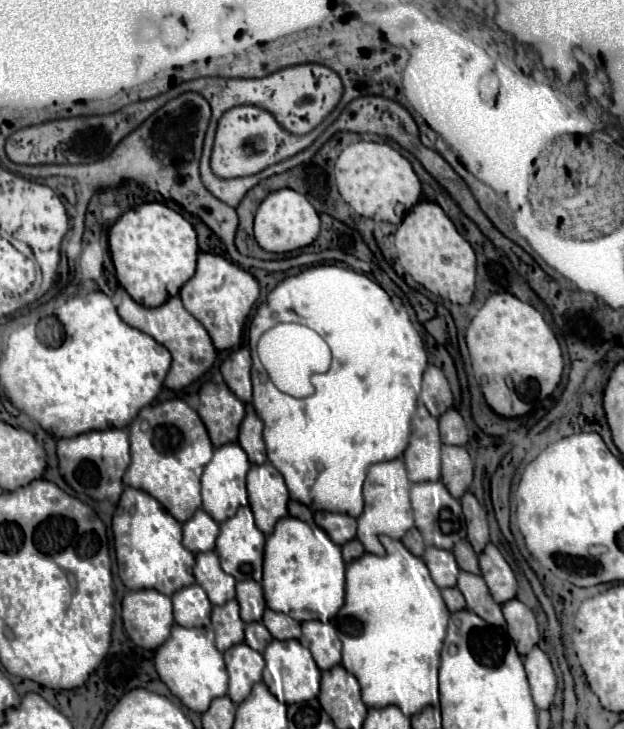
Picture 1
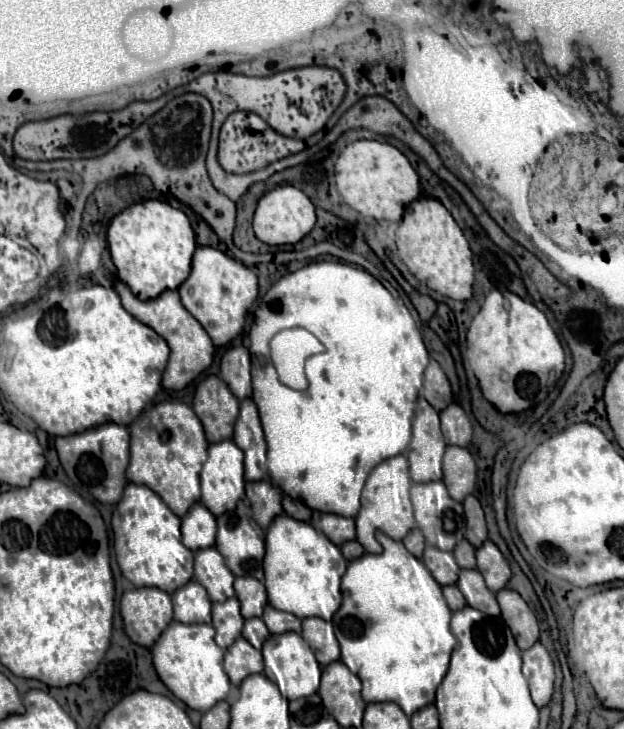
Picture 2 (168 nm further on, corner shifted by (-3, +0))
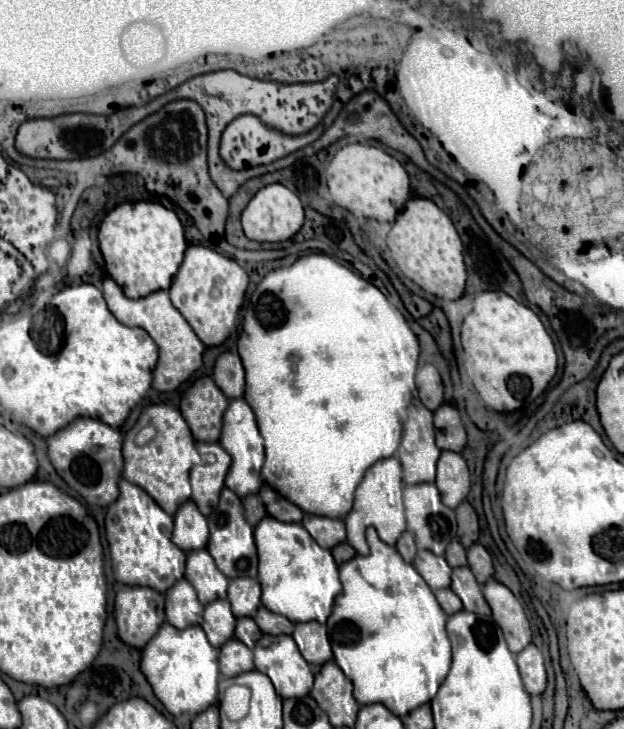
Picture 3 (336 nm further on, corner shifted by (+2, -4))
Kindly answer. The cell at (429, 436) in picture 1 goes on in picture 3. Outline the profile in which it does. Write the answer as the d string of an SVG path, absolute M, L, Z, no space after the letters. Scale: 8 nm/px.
M414 400L408 408L402 442L394 456L402 464L404 484L434 482L440 448L434 442L432 412L420 400Z

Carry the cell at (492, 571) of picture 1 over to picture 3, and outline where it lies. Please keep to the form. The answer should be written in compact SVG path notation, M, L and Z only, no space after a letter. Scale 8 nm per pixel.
M472 544L468 548L468 566L480 584L484 584L494 574L492 558L482 544Z

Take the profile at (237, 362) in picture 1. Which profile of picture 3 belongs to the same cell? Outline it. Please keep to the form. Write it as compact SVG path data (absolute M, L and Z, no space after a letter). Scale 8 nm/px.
M224 352L216 358L214 364L214 382L222 388L228 400L242 398L244 394L244 368L238 354Z

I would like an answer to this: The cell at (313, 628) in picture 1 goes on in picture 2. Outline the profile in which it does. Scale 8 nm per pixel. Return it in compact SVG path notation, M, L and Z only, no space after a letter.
M305 618L301 636L307 640L321 666L337 662L341 658L339 642L335 638L333 626L323 618Z

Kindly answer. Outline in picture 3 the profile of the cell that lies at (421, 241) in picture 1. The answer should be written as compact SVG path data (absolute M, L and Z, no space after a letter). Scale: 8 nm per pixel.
M410 187L410 198L404 210L396 216L388 234L388 246L398 268L422 290L444 298L458 300L464 292L466 266L462 258L462 242L452 220L428 198L418 197Z

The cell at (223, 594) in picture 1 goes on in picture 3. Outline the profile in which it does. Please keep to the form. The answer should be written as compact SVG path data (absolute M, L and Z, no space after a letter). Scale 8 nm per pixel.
M206 548L188 552L184 578L196 588L198 600L202 600L202 604L208 604L210 600L226 598L228 578L218 570Z

